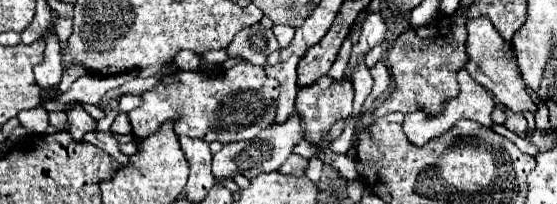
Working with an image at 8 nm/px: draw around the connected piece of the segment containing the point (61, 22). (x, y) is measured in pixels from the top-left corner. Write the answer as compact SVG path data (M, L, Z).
M56 17L54 19L54 29L62 41L62 49L66 47L66 37L72 33L72 17Z

